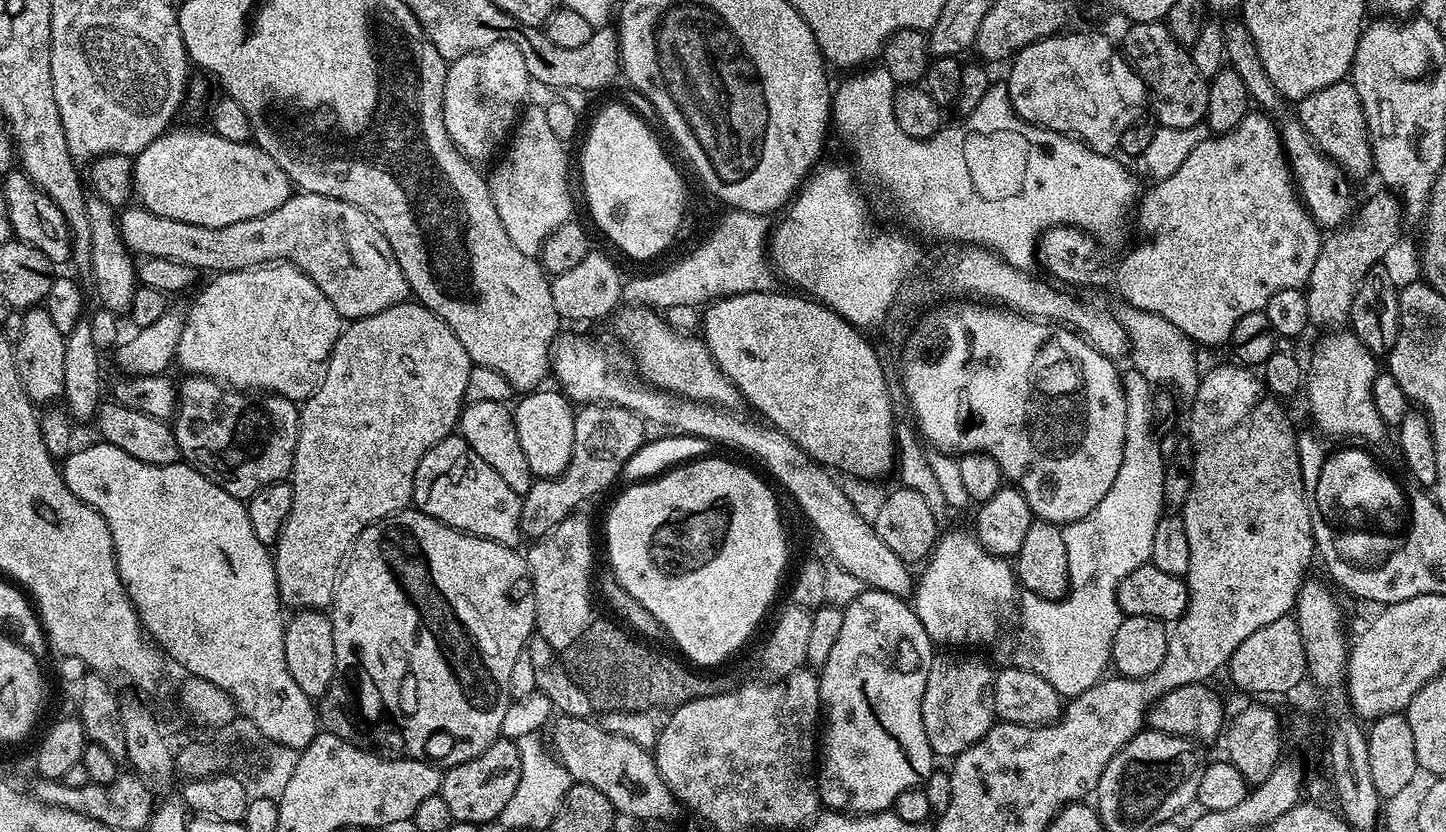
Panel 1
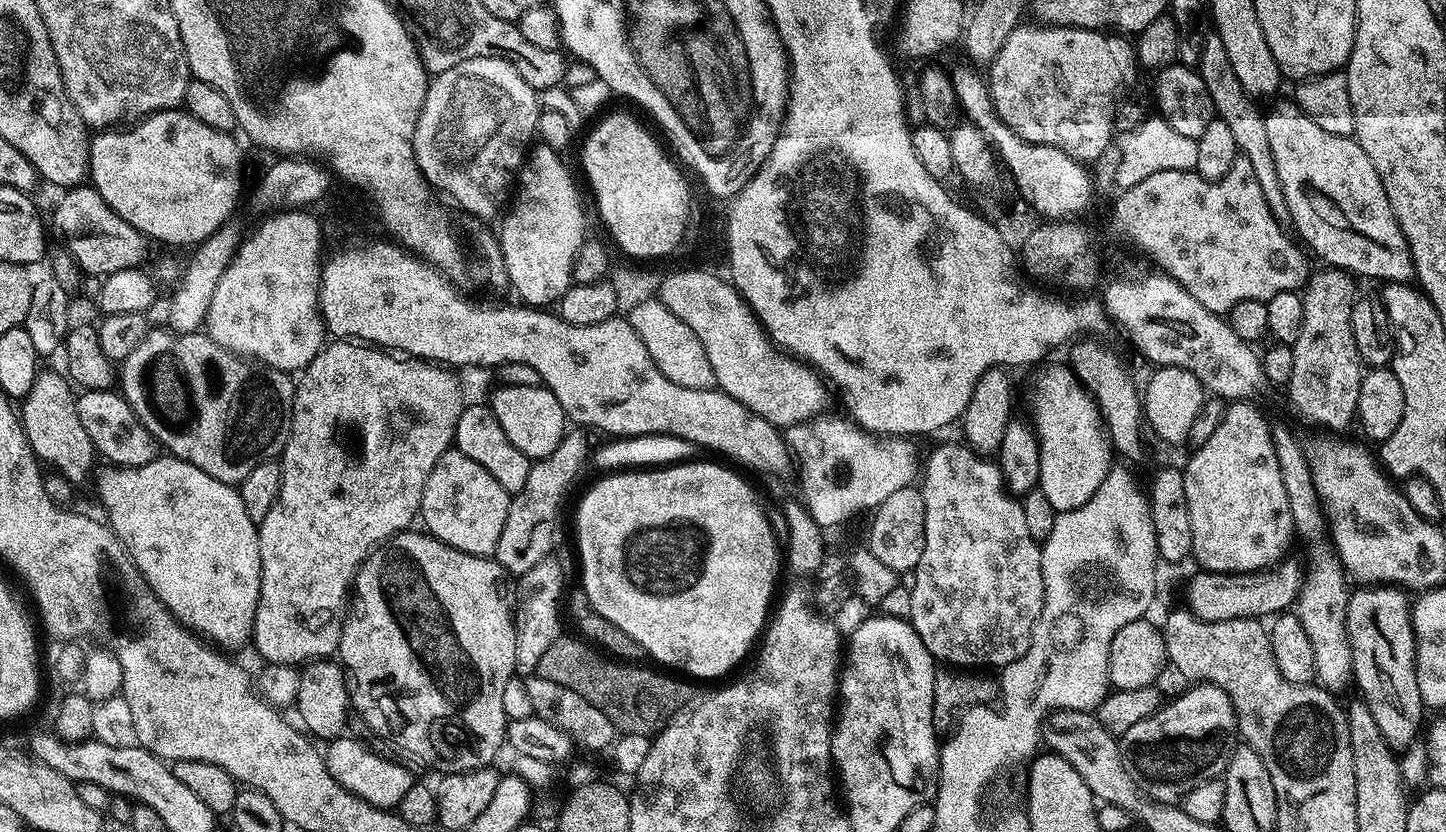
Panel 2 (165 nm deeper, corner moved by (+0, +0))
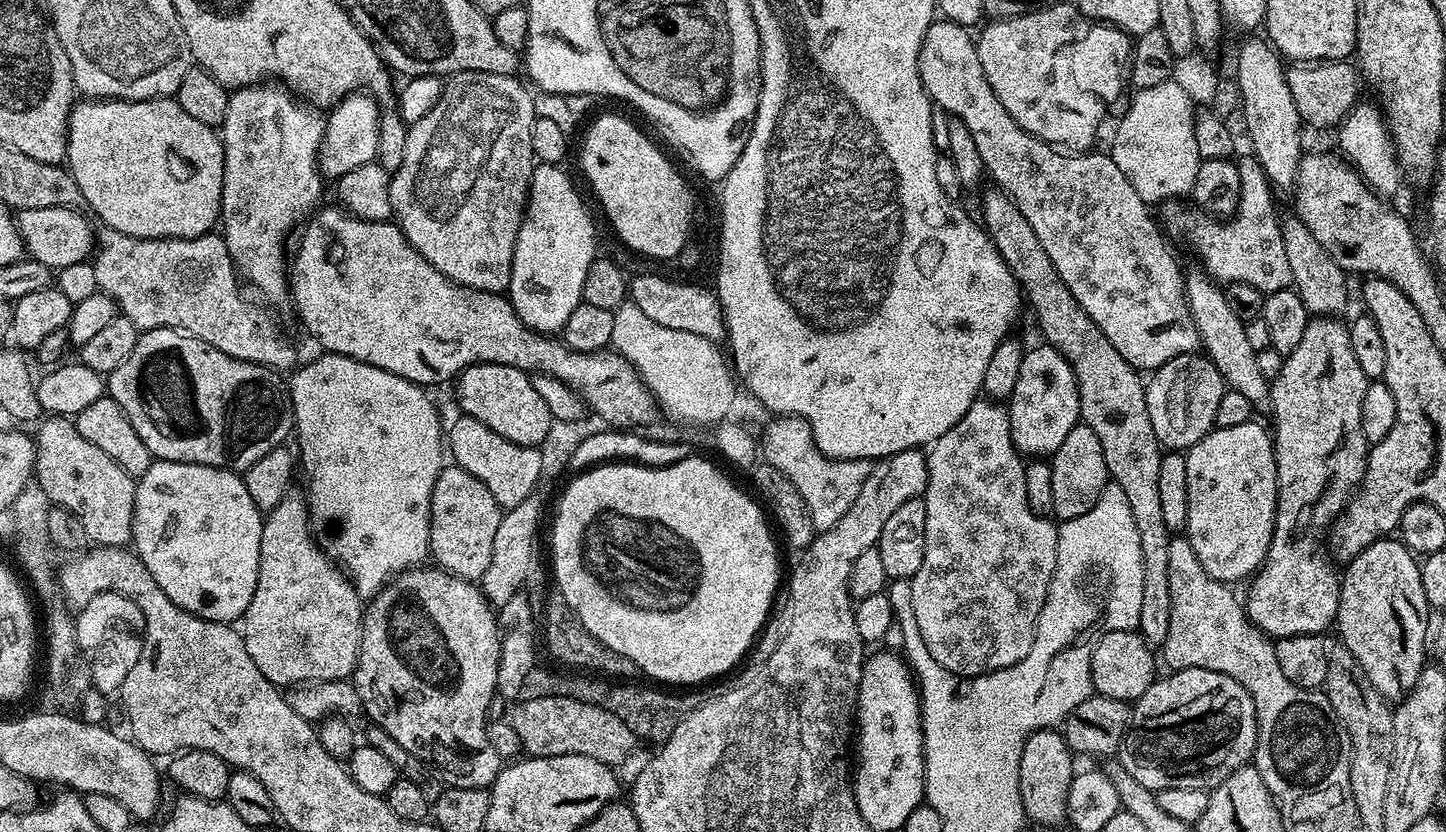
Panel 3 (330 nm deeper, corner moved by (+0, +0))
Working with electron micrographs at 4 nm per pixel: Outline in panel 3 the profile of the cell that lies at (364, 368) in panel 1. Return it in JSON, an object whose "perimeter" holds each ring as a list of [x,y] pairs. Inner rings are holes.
{"perimeter":[[[289,495],[284,500],[274,506],[272,512],[264,516],[262,526],[262,550],[260,551],[260,565],[258,566],[258,586],[254,586],[254,598],[250,598],[250,606],[246,606],[242,617],[242,635],[246,654],[254,658],[254,666],[266,674],[266,678],[277,686],[305,686],[313,685],[317,682],[327,682],[329,680],[348,680],[352,673],[356,671],[356,659],[360,653],[360,635],[364,633],[364,618],[362,615],[362,600],[356,595],[356,588],[347,575],[334,563],[331,556],[324,551],[323,547],[312,537],[314,525],[308,514],[308,506],[303,495]]]}

